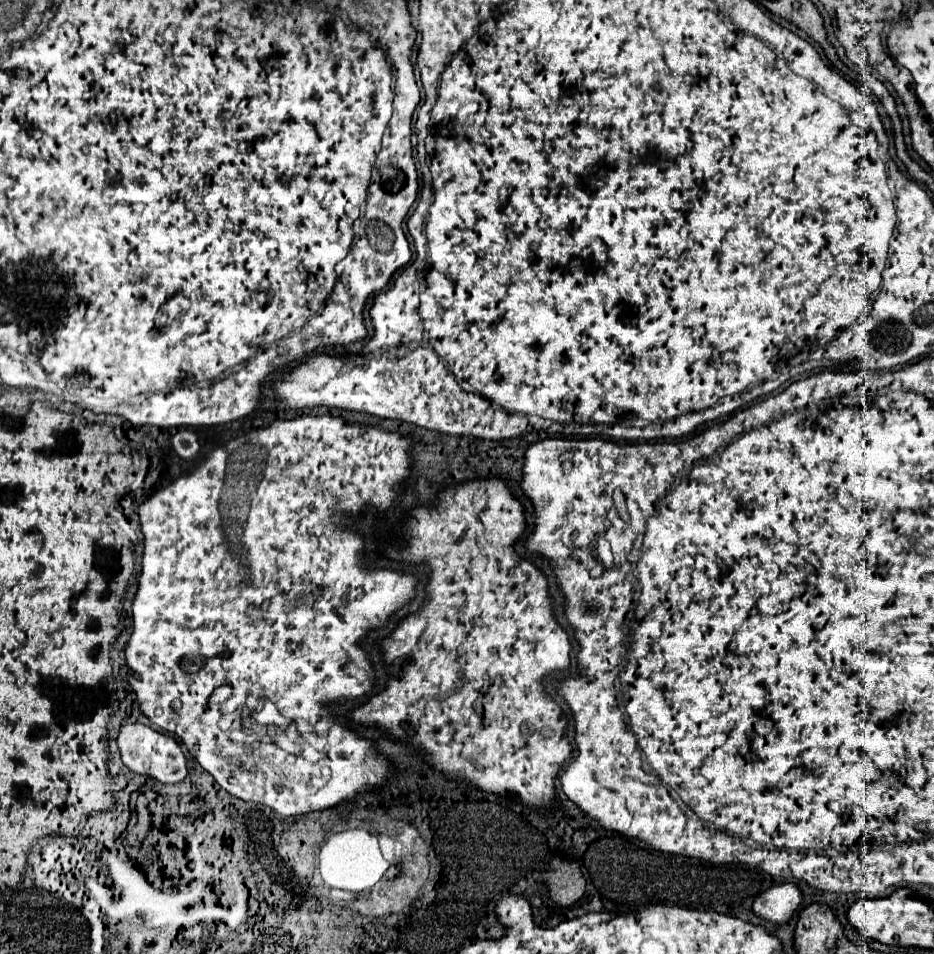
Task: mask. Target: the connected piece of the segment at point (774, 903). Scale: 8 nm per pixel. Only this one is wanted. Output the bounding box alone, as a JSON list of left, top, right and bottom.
[753,882,801,924]

